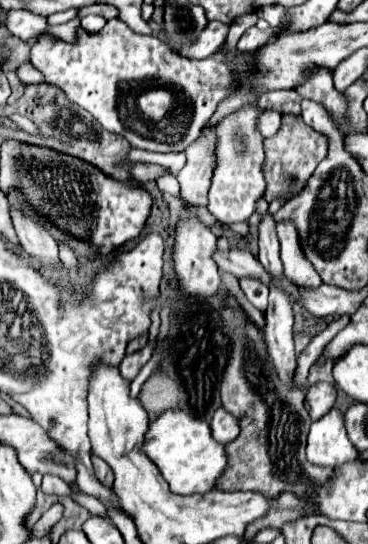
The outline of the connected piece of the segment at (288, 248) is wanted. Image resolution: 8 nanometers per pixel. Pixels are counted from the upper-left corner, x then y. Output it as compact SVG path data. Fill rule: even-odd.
M290 220L276 222L276 232L278 232L278 240L280 240L280 258L284 262L284 274L294 284L318 288L322 284L322 280L320 280L318 272L314 270L314 266L310 264L310 260L306 260L306 256L302 252L300 236L298 236L294 222L290 222Z

